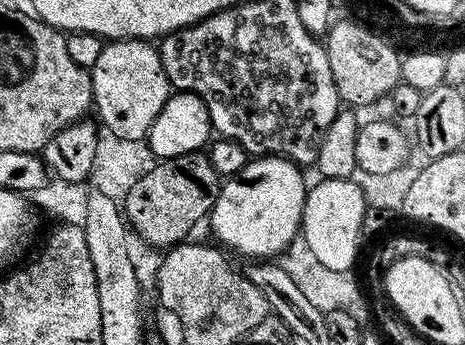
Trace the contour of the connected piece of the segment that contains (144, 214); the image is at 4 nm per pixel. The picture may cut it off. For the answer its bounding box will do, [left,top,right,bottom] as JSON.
[123,151,221,248]

